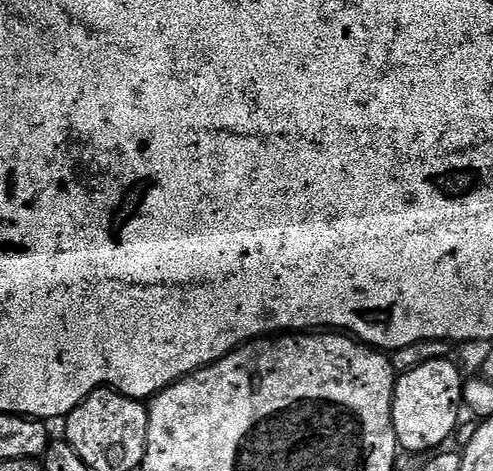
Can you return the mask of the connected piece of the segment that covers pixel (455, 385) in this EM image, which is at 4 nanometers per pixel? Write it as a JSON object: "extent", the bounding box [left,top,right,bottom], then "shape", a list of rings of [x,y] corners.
{"extent":[391,358,465,453],"shape":[[[451,358],[430,360],[410,368],[396,379],[391,421],[402,451],[434,453],[446,445],[443,443],[454,434],[459,424],[459,408],[461,412],[464,407],[464,383],[465,376],[459,373]]]}

